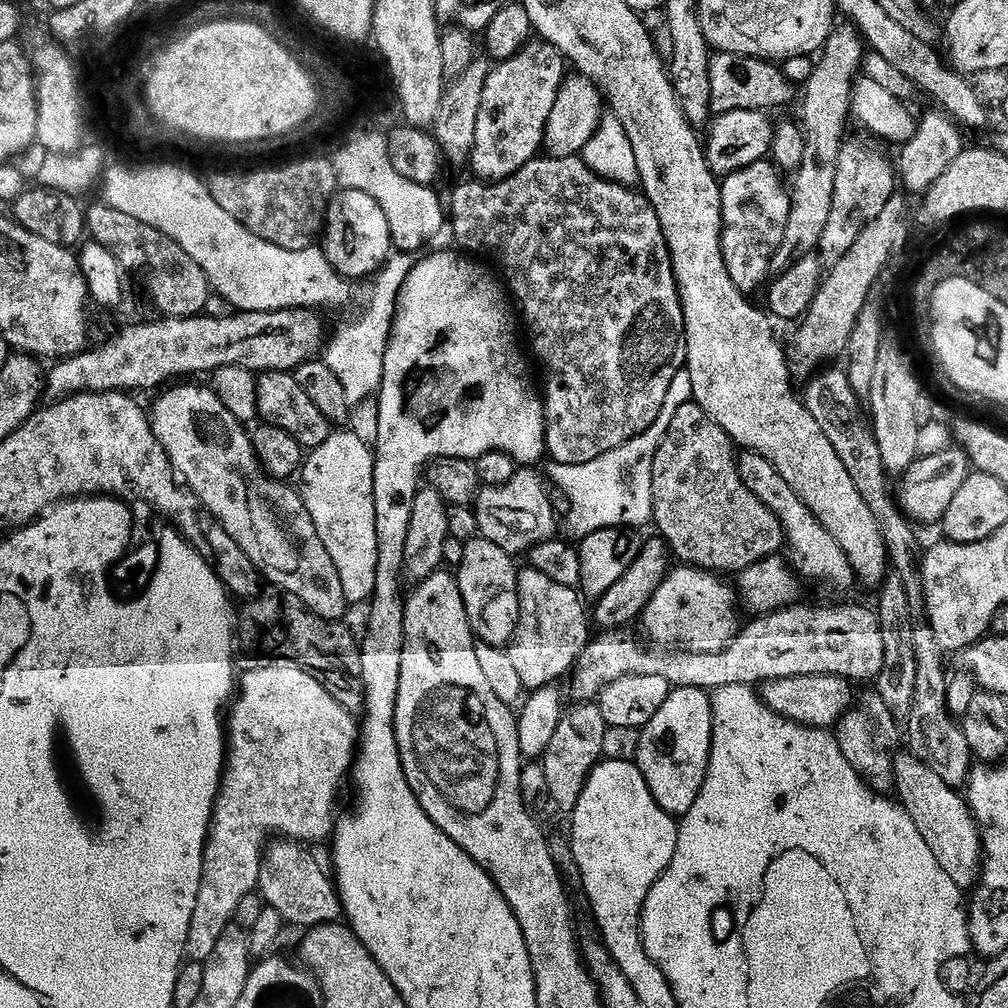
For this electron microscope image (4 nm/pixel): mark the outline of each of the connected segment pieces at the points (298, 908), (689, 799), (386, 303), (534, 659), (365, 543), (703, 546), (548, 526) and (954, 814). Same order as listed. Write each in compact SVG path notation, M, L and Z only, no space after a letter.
M276 838L268 842L260 863L257 891L264 898L263 903L278 911L291 927L302 926L301 929L307 930L314 925L337 923L343 917L335 883L321 873L309 847L299 841Z
M672 688L666 702L662 702L662 710L658 710L658 714L654 714L654 718L650 718L648 725L640 732L634 763L646 778L646 786L650 786L650 794L654 794L661 810L673 818L683 818L702 790L711 753L712 701L709 693L703 688Z
M396 254L380 269L372 288L372 301L368 304L368 316L360 324L348 324L332 336L328 349L322 354L322 360L338 376L345 388L349 405L362 402L367 396L379 393L384 377L384 352L388 349L388 338L392 333L392 319L396 316L396 295L404 285L414 260L408 254Z
M525 567L518 578L518 598L520 599L520 617L511 644L507 647L510 658L514 661L518 678L522 678L525 689L547 688L556 682L559 676L564 677L572 670L584 647L588 645L590 633L590 616L584 613L585 601L577 589L570 586L558 586L538 570Z
M332 430L321 445L311 449L303 461L298 473L298 491L310 518L318 530L318 538L333 559L337 567L338 578L342 582L345 601L349 605L360 604L371 597L374 590L374 578L378 570L378 530L376 529L376 511L374 510L374 462L376 453L366 442L351 430Z
M687 402L672 417L668 420L668 429L664 432L664 437L660 440L660 445L654 448L654 466L652 467L652 520L659 535L662 537L665 544L668 545L671 555L676 556L677 561L683 562L685 565L702 568L717 574L728 574L724 572L732 572L731 574L738 574L749 565L758 560L764 559L765 556L777 553L782 546L782 533L780 530L780 523L773 516L769 508L762 502L758 502L758 498L754 498L754 494L750 494L750 490L746 490L746 486L742 482L742 478L736 469L738 460L734 455L732 456L732 448L734 449L733 440L728 437L726 430L722 430L722 426L718 426L718 422L714 422L711 418L700 409L695 402Z
M532 466L517 467L514 476L505 484L499 484L497 488L484 486L477 492L474 501L476 528L483 539L507 552L524 554L533 545L557 535L558 516L556 520L552 500L548 497L549 485L536 471Z
M897 755L893 759L892 769L896 775L895 795L910 814L914 826L918 826L918 834L926 838L926 846L934 850L938 866L942 866L942 870L946 870L946 874L950 874L952 881L958 885L967 886L971 880L973 883L982 864L982 845L980 830L965 797L957 789L942 782L942 778L938 778L938 774L934 774L934 770L927 768L917 756Z

